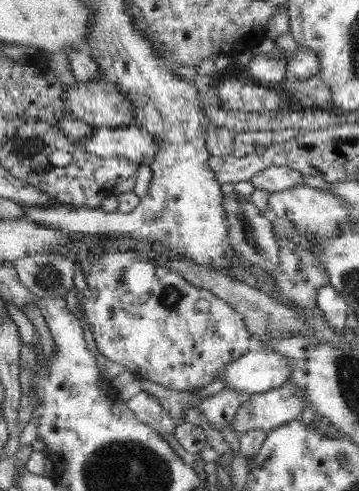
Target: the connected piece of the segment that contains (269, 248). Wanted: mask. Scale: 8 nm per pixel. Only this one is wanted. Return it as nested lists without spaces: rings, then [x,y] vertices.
[[[223,197],[223,206],[225,206],[227,220],[229,220],[231,242],[235,244],[235,248],[237,248],[241,257],[257,269],[263,269],[270,274],[275,273],[281,265],[281,248],[278,244],[280,237],[273,232],[271,220],[263,217],[248,199]]]

